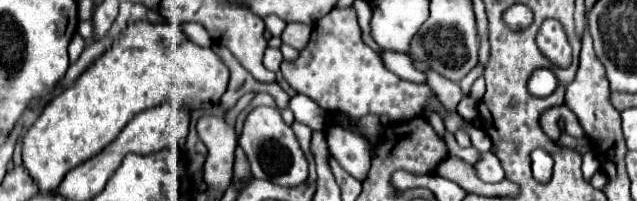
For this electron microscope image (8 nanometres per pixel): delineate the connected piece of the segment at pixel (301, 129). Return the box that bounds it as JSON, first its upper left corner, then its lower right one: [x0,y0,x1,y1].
[292,121,312,161]

